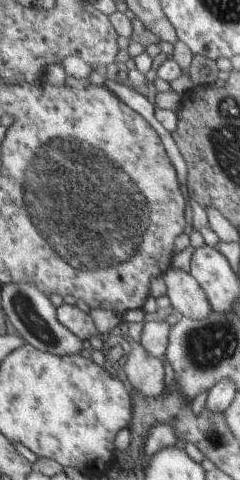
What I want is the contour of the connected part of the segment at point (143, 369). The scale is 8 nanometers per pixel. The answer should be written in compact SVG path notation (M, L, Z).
M129 339L130 350L127 363L122 367L125 377L135 392L149 399L160 398L163 393L163 372L162 360L150 356L141 344Z

